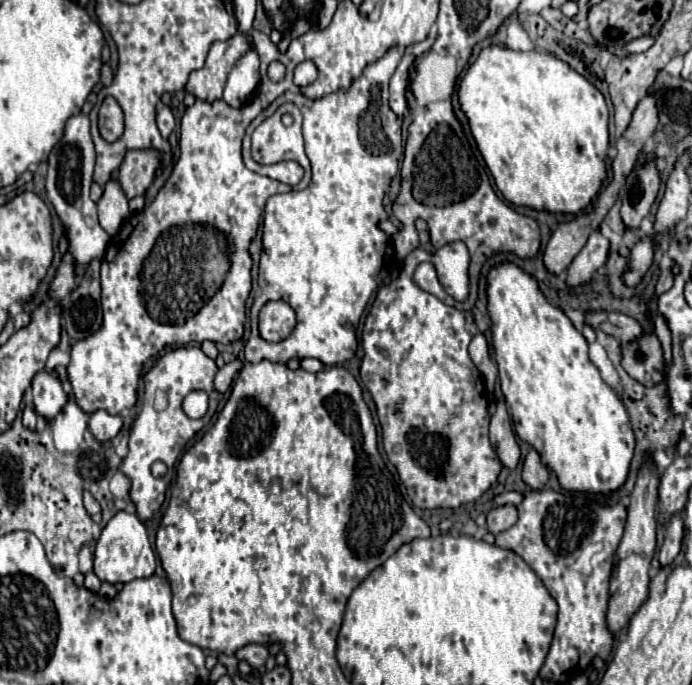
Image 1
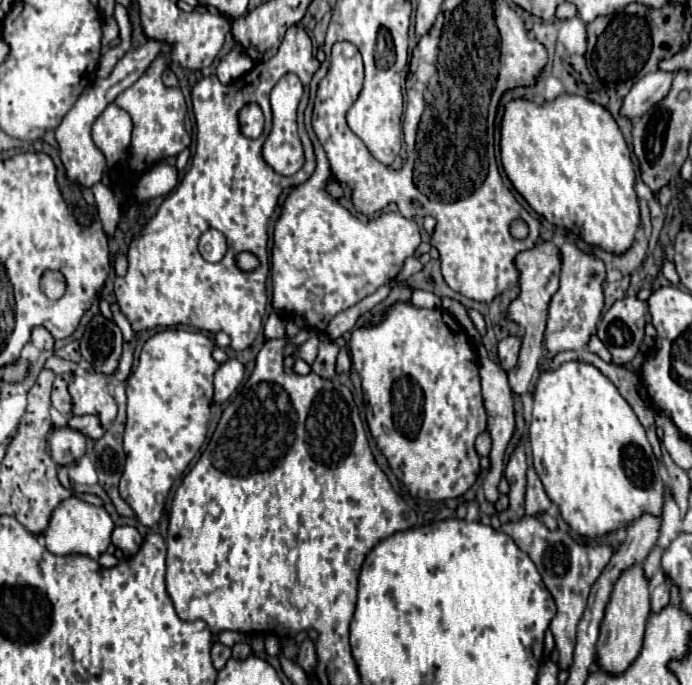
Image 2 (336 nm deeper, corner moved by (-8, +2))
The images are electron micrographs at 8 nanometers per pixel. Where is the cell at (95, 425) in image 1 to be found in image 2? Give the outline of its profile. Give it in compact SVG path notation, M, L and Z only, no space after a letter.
M84 415L84 417L72 417L68 421L68 427L74 429L74 431L80 431L84 435L88 435L90 439L100 439L104 435L104 429L100 425L100 419L98 417L92 417L92 415Z

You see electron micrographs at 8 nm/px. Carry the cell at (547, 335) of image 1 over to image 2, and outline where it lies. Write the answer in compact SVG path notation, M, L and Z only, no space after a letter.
M570 361L538 377L530 421L530 447L534 469L544 485L546 495L558 505L562 519L570 529L586 539L614 533L642 515L662 515L664 483L658 477L658 461L646 439L646 431L634 415L628 401L618 393L614 383L594 365Z

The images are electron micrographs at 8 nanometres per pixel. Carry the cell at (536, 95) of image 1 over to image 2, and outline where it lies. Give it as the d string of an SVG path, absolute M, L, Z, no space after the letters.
M562 95L544 105L516 99L506 105L500 147L502 165L512 185L548 223L564 227L574 235L580 235L588 245L596 245L614 255L622 255L632 247L636 229L640 227L640 207L634 191L636 173L630 149L616 121L602 105L580 95Z

